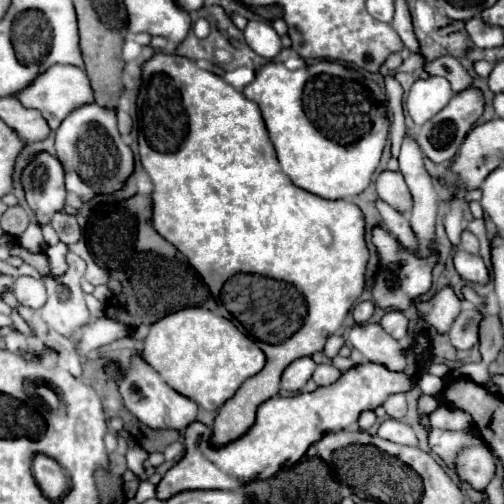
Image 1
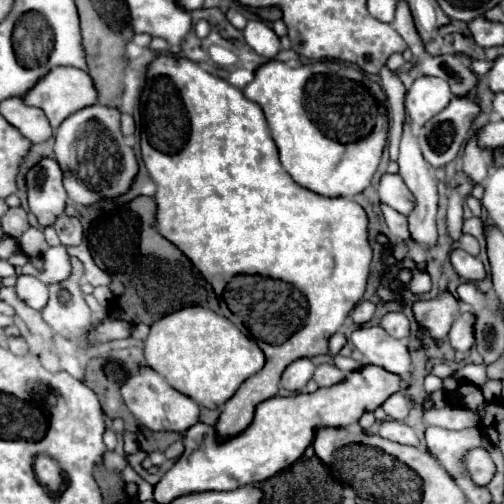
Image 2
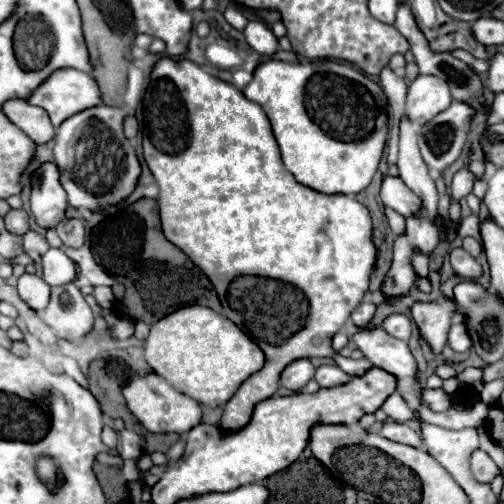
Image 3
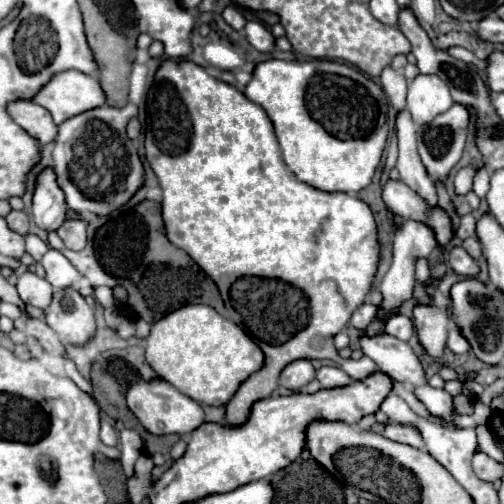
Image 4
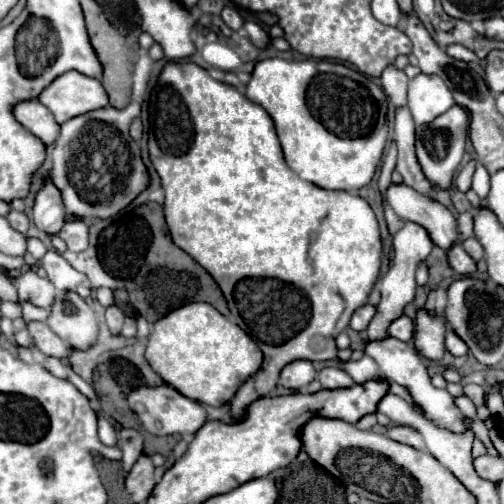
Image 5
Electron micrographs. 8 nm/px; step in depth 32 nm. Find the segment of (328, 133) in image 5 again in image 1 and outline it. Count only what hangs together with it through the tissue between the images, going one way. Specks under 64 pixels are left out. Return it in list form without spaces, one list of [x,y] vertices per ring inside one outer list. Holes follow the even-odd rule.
[[[268,62],[244,88],[244,96],[258,102],[278,162],[296,186],[330,200],[366,190],[388,136],[386,94],[376,82],[370,84],[360,74],[352,78],[350,68],[336,62],[316,62],[298,70]]]

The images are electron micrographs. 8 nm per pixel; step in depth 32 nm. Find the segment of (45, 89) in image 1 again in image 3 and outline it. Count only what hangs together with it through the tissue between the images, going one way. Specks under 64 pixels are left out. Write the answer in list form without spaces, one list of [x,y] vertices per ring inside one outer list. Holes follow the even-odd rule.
[[[64,68],[56,70],[44,84],[40,84],[28,102],[44,108],[50,114],[52,124],[60,126],[66,118],[102,104],[102,96],[90,74]]]

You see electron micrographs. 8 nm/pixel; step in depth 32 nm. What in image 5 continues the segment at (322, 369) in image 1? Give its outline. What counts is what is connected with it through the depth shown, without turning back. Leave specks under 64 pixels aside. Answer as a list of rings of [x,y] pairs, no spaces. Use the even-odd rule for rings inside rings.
[[[324,368],[318,372],[318,380],[322,382],[322,388],[328,388],[328,390],[350,388],[354,384],[354,380],[342,368]]]

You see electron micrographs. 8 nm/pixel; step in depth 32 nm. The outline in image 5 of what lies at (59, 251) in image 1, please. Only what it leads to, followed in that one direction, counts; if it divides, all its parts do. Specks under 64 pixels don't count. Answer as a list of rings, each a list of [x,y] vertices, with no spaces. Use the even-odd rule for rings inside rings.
[[[46,252],[42,258],[42,266],[48,274],[48,280],[58,288],[58,292],[70,292],[80,282],[84,282],[84,274],[74,270],[58,252]]]

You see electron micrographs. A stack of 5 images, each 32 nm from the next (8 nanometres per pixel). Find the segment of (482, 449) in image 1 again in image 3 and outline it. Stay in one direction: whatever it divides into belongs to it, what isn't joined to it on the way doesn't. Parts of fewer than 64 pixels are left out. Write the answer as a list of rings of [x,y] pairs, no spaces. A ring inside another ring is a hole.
[[[476,450],[472,454],[470,466],[472,466],[476,480],[480,480],[480,482],[492,482],[500,474],[500,468],[494,464],[494,460],[484,450]]]

